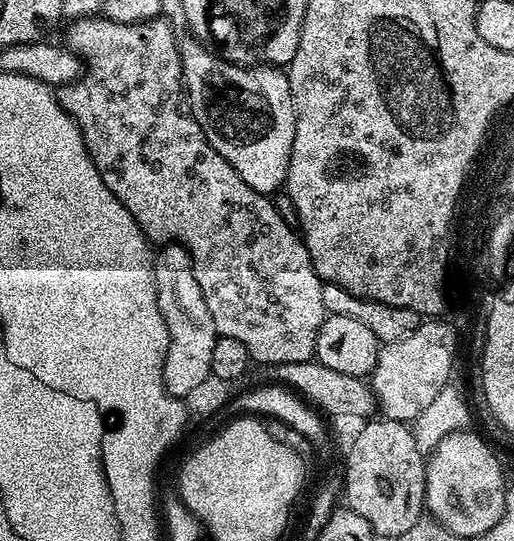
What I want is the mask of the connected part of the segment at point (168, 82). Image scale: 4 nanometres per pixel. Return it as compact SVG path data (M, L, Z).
M103 16L77 18L68 30L67 49L80 59L83 66L82 77L71 83L59 87L58 97L60 107L74 119L84 137L86 148L94 160L94 168L98 168L98 176L102 176L102 184L114 192L114 196L134 216L138 228L144 237L152 244L179 244L184 246L192 257L194 276L198 280L198 288L202 288L202 296L206 300L206 308L210 308L210 316L214 320L217 335L230 340L242 340L246 352L250 352L252 362L265 362L269 368L295 362L311 362L316 357L316 341L318 332L325 320L324 305L322 304L322 288L318 272L310 260L310 252L304 246L303 237L294 229L293 223L283 218L276 211L273 199L267 194L260 194L216 151L206 140L202 128L196 119L189 116L182 109L182 79L184 69L180 63L180 48L178 38L172 35L172 26L164 16L152 18L148 21L134 23L118 23Z

